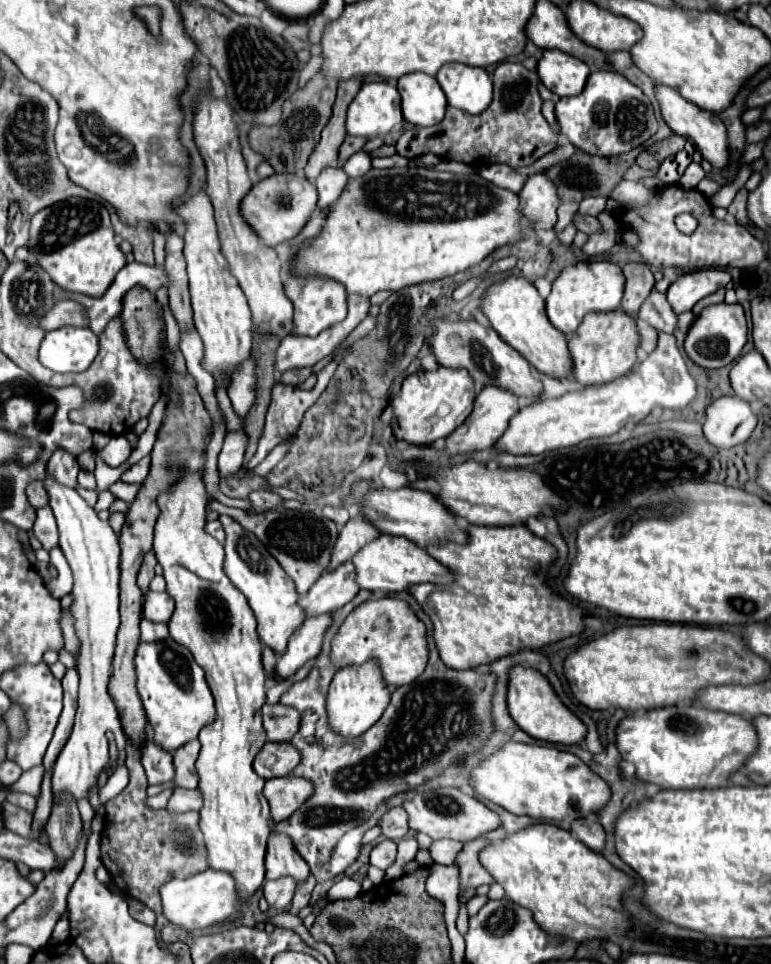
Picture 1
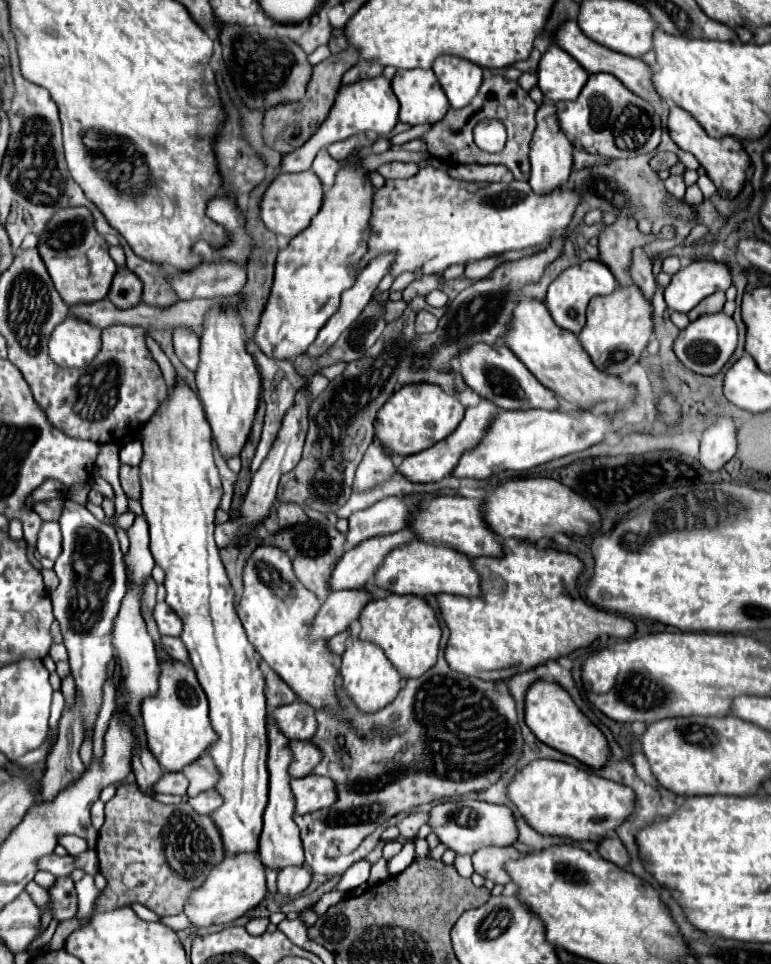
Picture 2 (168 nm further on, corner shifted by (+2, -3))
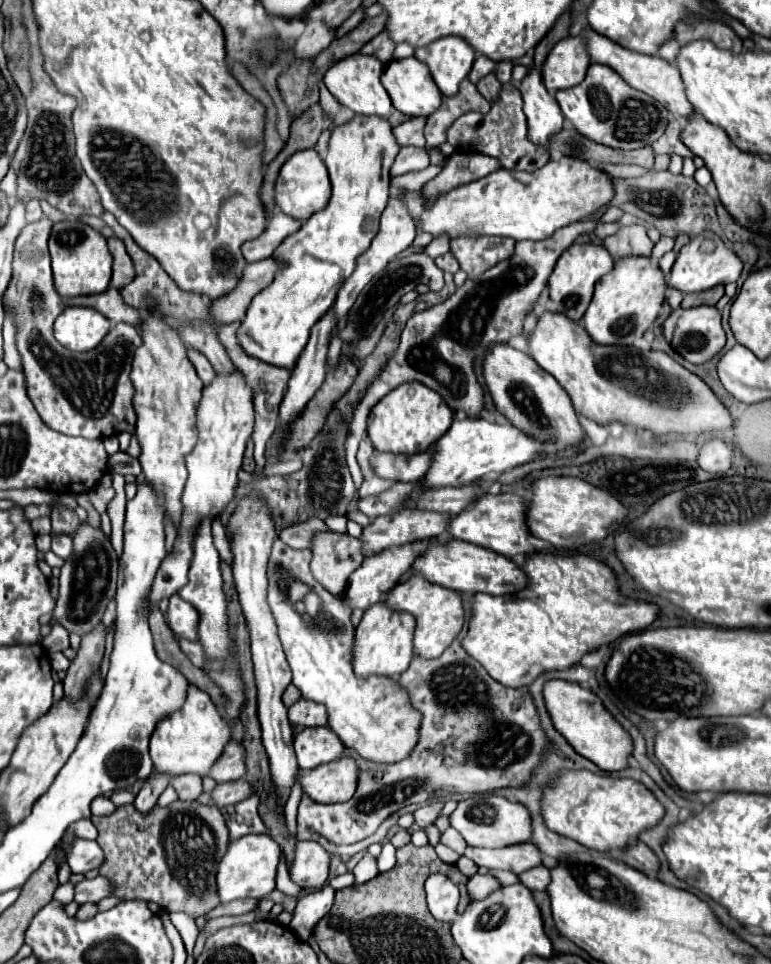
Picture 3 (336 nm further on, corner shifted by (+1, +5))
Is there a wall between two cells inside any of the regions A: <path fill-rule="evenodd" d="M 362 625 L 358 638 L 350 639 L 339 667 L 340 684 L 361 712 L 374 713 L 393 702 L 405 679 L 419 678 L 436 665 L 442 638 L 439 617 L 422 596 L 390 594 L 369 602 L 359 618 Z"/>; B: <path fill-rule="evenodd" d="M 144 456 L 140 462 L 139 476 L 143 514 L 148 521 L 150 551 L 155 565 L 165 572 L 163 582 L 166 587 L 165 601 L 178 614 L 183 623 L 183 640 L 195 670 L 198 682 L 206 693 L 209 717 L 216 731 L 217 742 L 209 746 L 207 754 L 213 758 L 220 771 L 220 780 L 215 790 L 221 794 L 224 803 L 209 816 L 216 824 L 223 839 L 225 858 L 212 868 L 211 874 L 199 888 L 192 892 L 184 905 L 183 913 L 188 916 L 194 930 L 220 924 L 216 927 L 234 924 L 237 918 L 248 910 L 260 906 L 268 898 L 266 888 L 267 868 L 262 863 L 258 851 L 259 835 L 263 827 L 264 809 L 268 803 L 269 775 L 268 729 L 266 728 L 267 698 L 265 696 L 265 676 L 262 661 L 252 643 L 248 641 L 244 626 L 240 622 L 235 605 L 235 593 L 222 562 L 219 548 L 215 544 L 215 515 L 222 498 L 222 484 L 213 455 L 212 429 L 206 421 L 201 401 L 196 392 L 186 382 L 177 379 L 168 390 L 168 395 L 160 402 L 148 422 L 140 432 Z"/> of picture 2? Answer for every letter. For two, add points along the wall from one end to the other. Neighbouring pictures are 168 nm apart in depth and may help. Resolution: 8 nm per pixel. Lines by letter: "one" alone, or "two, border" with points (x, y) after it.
A: two, border (358, 638), (374, 641), (379, 645), (404, 679)
B: two, border (256, 852), (227, 853), (225, 855)

